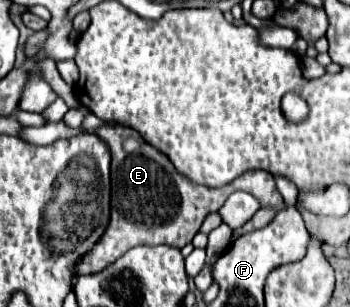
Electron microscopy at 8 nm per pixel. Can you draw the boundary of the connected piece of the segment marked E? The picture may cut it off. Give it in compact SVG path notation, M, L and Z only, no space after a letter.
M101 125L95 129L95 135L99 135L111 151L111 219L103 237L75 265L77 277L103 271L137 245L161 243L177 249L185 247L199 231L203 219L209 213L215 213L233 191L245 191L253 195L259 199L261 207L283 207L283 197L275 187L275 179L267 171L247 171L227 187L211 189L197 185L185 175L177 173L169 157L145 143L133 129L123 125Z

